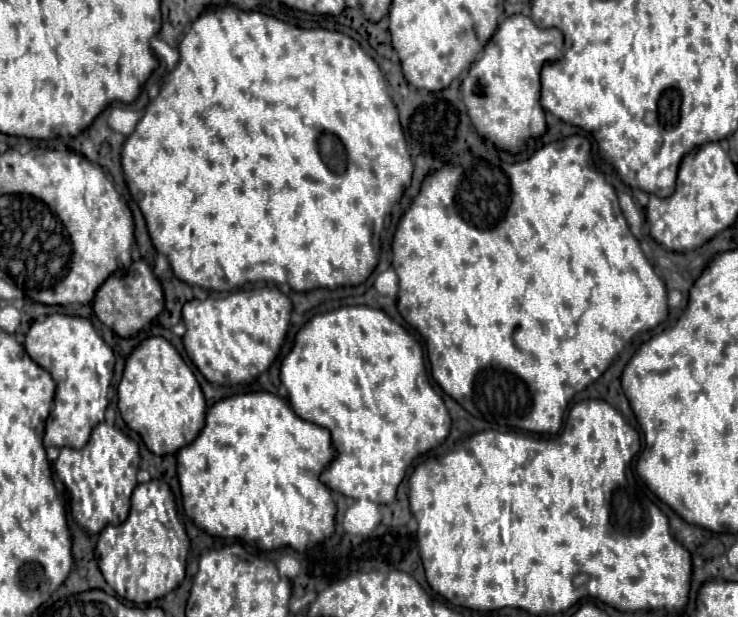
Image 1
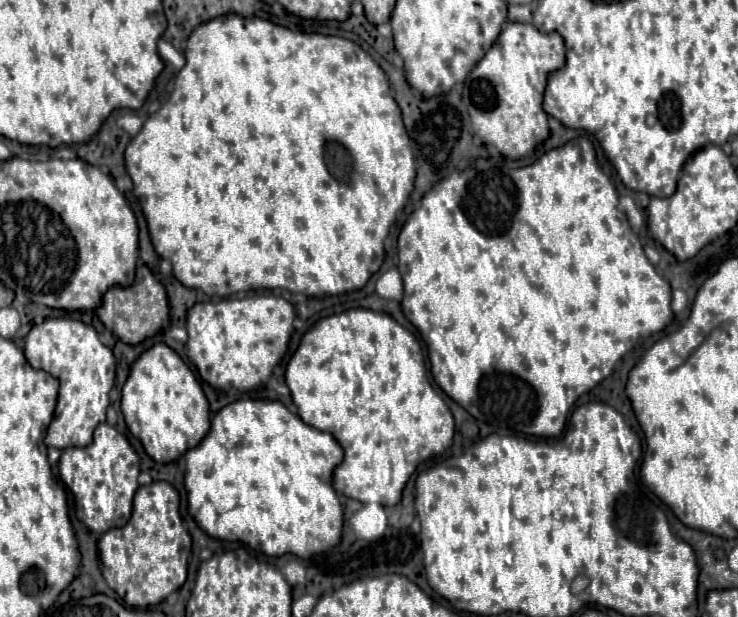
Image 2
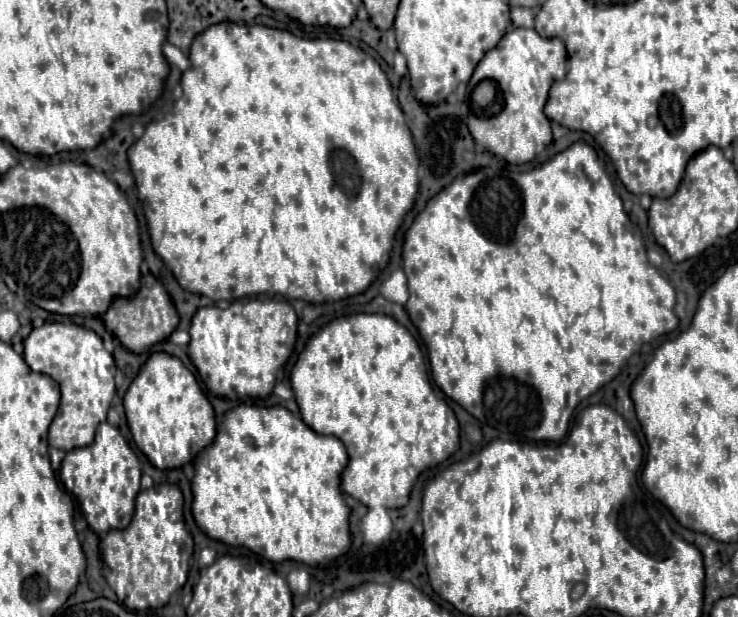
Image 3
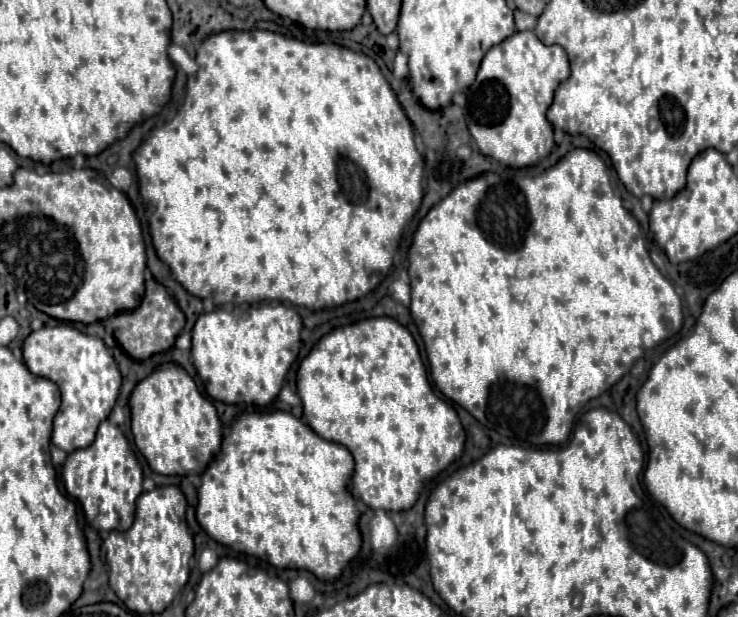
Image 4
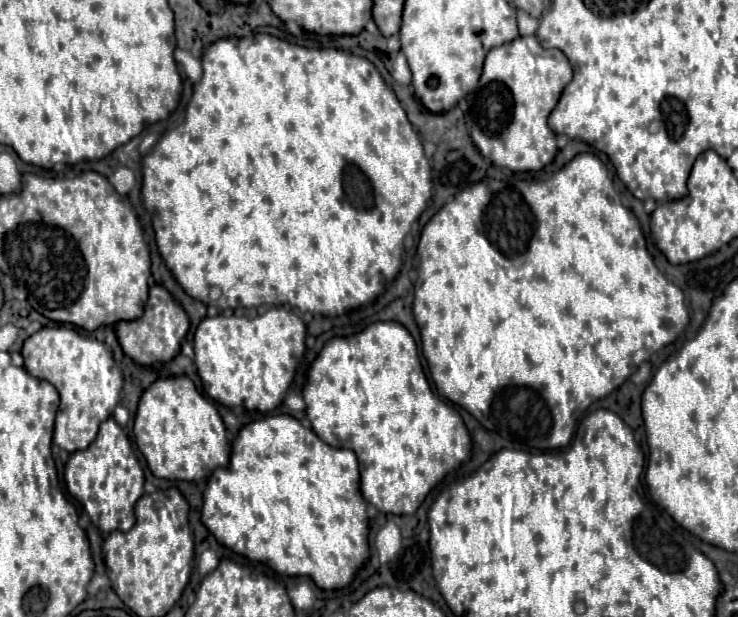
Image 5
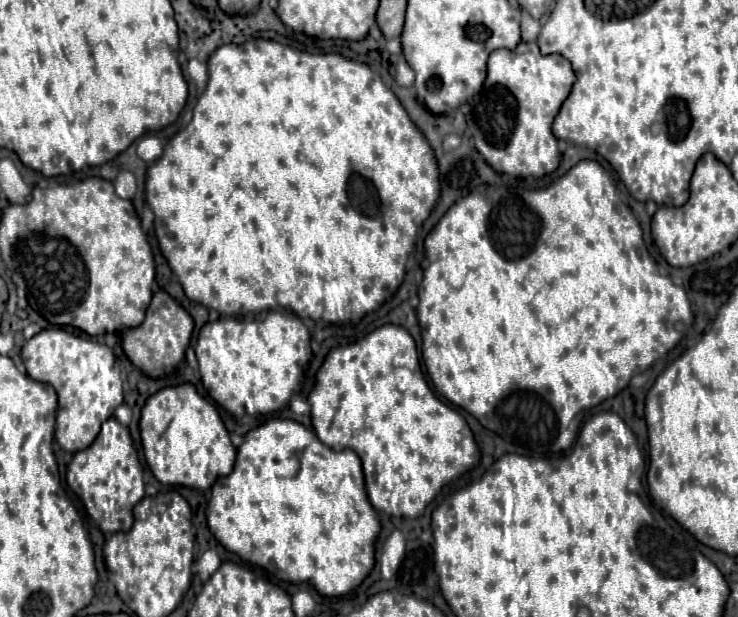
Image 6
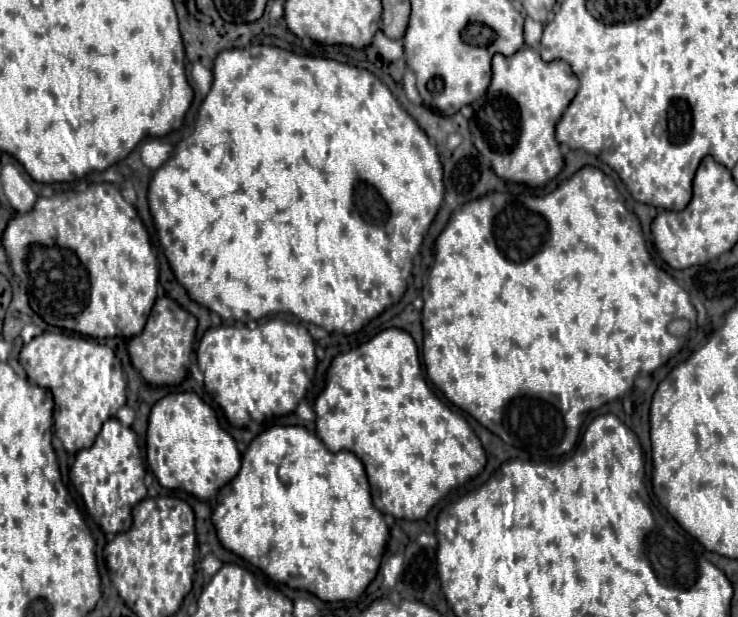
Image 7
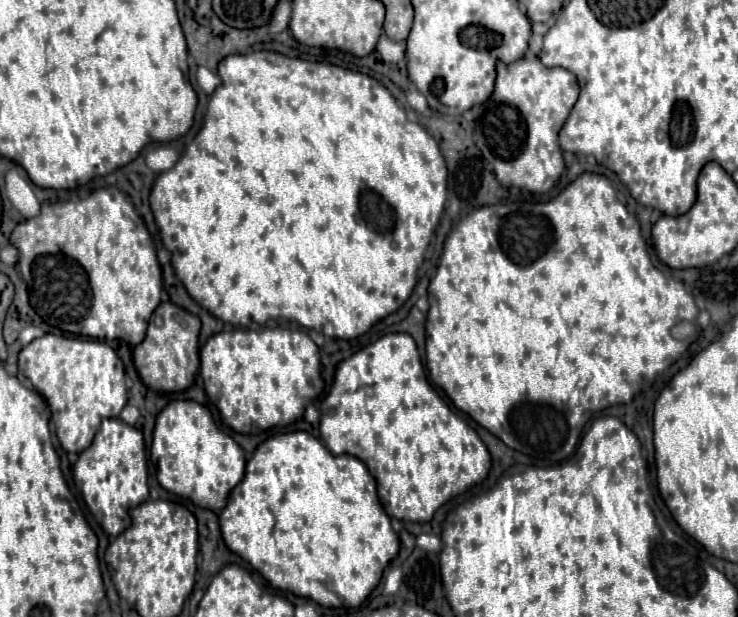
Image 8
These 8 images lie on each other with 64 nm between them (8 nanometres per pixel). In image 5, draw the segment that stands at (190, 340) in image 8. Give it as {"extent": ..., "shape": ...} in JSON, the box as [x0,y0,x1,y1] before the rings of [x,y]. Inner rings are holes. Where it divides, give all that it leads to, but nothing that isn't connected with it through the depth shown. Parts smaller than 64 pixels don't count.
{"extent":[114,284,190,366],"shape":[[[152,284],[150,286],[150,296],[144,306],[144,314],[136,320],[120,320],[114,324],[118,342],[122,350],[138,364],[150,366],[154,362],[166,362],[174,358],[180,352],[180,344],[190,328],[190,320],[182,306],[170,296],[170,292],[164,286]]]}

